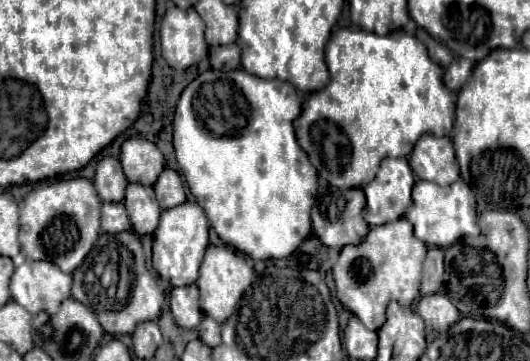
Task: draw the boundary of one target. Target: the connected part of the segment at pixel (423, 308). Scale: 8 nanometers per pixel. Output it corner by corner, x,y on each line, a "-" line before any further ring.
444,293
422,297
418,301
416,311
424,319
426,329
432,329
432,331
448,331
452,323
460,321
458,309
452,305
452,301

